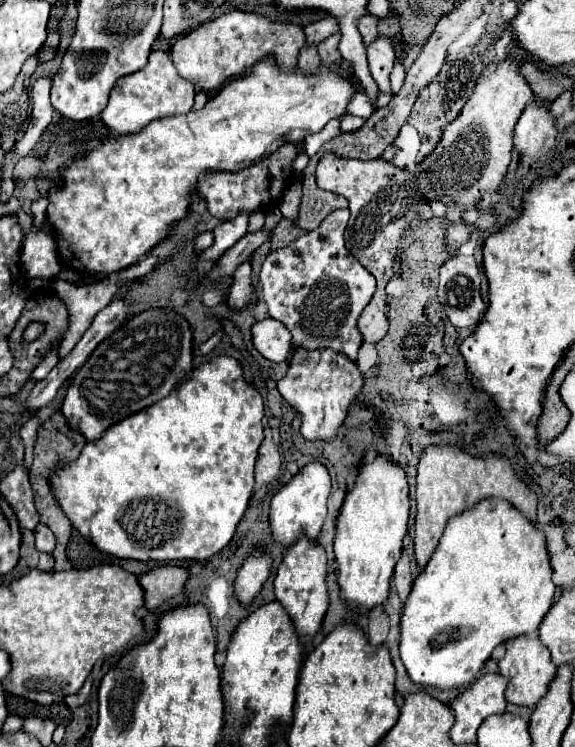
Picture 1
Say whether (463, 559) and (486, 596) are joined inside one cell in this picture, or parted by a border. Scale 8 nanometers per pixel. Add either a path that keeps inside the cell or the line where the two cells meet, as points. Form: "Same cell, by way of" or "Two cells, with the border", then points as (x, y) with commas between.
Same cell, by way of (491, 595)

